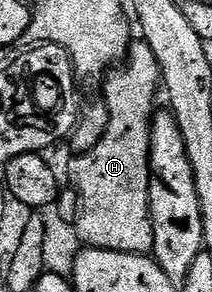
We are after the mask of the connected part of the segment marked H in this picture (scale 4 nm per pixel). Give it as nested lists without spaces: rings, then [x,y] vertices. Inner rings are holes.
[[[142,40],[132,41],[125,61],[118,68],[112,69],[108,73],[101,91],[102,101],[107,103],[107,111],[109,112],[109,122],[105,128],[105,132],[101,136],[99,143],[89,152],[84,154],[75,154],[71,162],[71,182],[75,185],[75,190],[79,193],[79,220],[77,219],[77,227],[79,237],[87,246],[96,246],[102,250],[116,250],[117,252],[125,252],[126,254],[151,254],[153,248],[153,224],[151,223],[151,213],[149,212],[149,164],[147,157],[151,154],[151,120],[153,113],[157,108],[155,103],[155,93],[160,93],[161,79],[159,77],[159,65],[157,64],[157,56],[153,56],[153,48],[149,48],[149,44]]]

